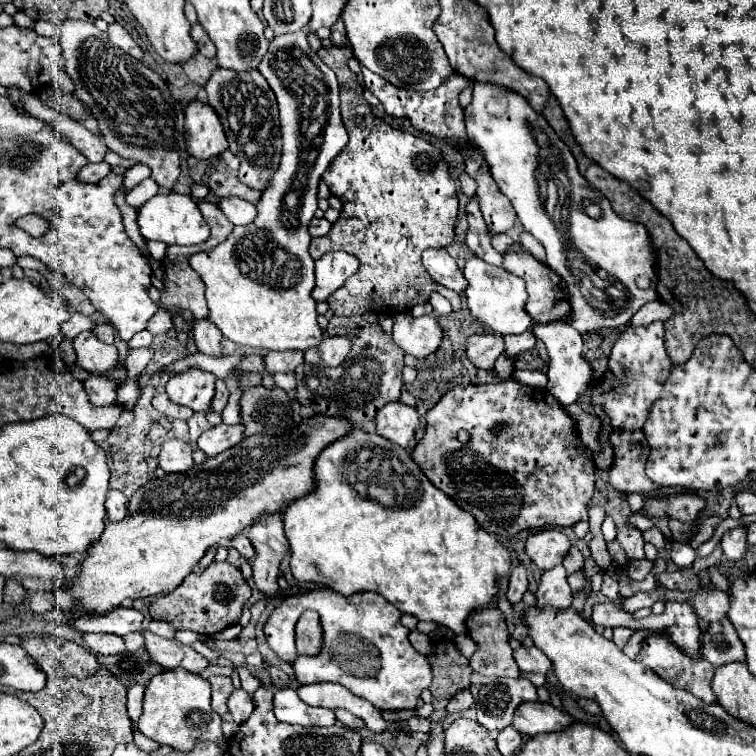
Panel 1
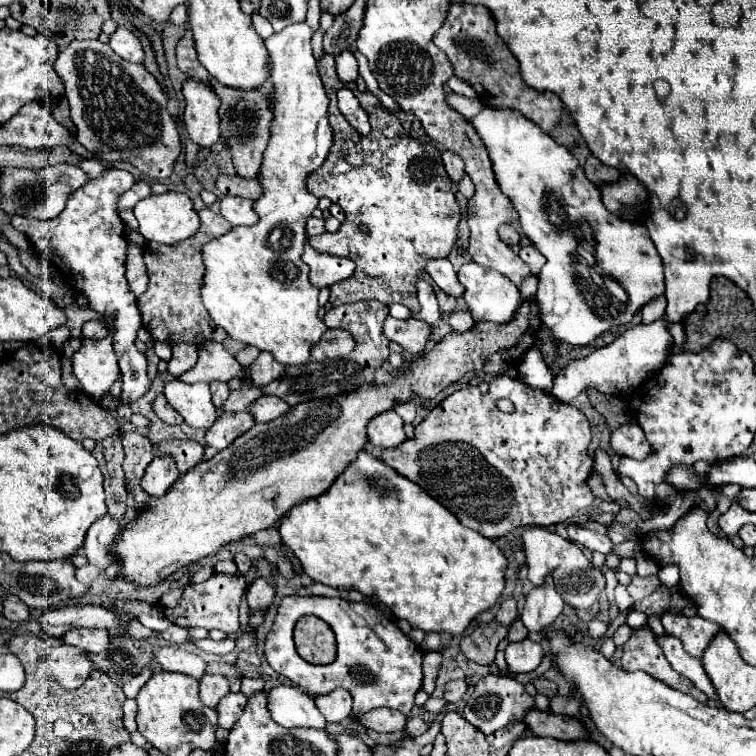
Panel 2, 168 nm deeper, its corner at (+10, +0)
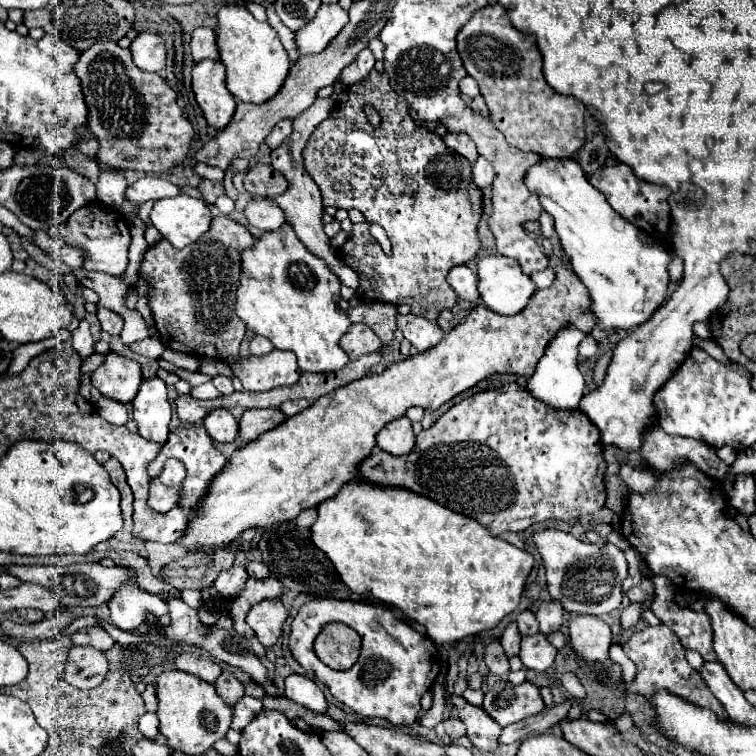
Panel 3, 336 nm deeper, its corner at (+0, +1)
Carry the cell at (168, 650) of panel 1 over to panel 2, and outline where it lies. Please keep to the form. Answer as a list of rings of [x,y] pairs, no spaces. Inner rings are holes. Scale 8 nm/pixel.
[[[168,645],[168,647],[158,649],[156,661],[160,663],[160,667],[164,671],[184,673],[184,675],[190,675],[194,679],[202,679],[204,669],[206,669],[206,663],[198,655],[186,651],[178,645]]]

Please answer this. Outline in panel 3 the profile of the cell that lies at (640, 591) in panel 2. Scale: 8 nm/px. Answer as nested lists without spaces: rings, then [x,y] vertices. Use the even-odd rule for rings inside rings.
[[[642,578],[642,582],[638,584],[638,586],[634,586],[634,588],[630,588],[628,590],[628,598],[630,598],[630,602],[646,602],[650,596],[654,596],[654,584],[652,584],[652,580],[648,580],[648,578]]]

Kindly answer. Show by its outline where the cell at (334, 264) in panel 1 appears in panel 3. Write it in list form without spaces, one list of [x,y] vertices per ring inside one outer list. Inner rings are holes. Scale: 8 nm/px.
[[[316,98],[314,104],[308,110],[304,110],[304,114],[300,114],[300,116],[294,118],[294,130],[292,130],[292,134],[272,152],[272,166],[274,166],[274,170],[278,170],[288,180],[288,190],[280,198],[274,198],[274,200],[284,210],[288,222],[294,224],[294,230],[296,230],[296,236],[300,238],[300,242],[304,242],[304,246],[316,258],[324,260],[326,266],[330,268],[330,272],[336,274],[342,284],[346,284],[346,286],[350,286],[350,288],[356,290],[356,286],[358,286],[358,274],[344,260],[340,260],[340,256],[336,254],[336,250],[330,246],[330,238],[322,230],[322,226],[324,226],[324,222],[322,222],[324,206],[322,206],[320,190],[318,190],[316,182],[308,176],[308,172],[304,170],[304,164],[302,164],[302,150],[304,150],[304,146],[306,146],[312,130],[316,130],[316,126],[324,118],[328,118],[330,110],[332,110],[332,100],[330,98]]]

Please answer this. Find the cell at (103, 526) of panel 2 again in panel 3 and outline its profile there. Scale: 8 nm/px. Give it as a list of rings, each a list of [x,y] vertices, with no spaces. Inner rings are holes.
[[[130,580],[122,582],[122,586],[114,592],[114,596],[108,602],[108,608],[112,622],[120,630],[138,628],[148,614],[156,618],[168,614],[168,606],[164,600],[160,600],[156,594],[138,590],[136,584]]]

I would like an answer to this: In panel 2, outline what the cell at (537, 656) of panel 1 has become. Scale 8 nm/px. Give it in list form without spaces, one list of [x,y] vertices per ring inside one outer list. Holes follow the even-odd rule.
[[[524,639],[518,643],[508,643],[508,647],[506,647],[506,663],[508,663],[510,671],[516,675],[534,671],[540,665],[542,657],[544,657],[542,645],[530,641],[530,639]]]

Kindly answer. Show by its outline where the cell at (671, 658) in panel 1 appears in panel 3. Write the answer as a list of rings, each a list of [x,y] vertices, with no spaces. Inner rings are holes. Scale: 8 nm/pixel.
[[[658,624],[658,626],[646,626],[644,630],[638,630],[624,646],[624,652],[628,654],[628,658],[636,664],[636,678],[626,684],[626,688],[630,692],[638,692],[638,694],[652,694],[652,690],[658,690],[658,688],[666,688],[668,692],[674,692],[676,696],[692,702],[692,704],[698,704],[698,706],[704,706],[704,708],[710,708],[712,712],[720,714],[720,718],[724,718],[724,708],[722,704],[714,698],[714,694],[708,690],[706,682],[700,678],[700,674],[686,662],[684,658],[684,646],[680,644],[680,640],[676,638],[676,634],[672,630],[668,630],[668,626],[664,624]]]

